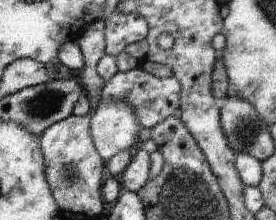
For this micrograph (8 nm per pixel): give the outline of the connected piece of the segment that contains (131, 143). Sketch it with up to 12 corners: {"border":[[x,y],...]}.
{"border":[[99,102],[90,113],[93,144],[105,162],[139,147],[132,109]]}

